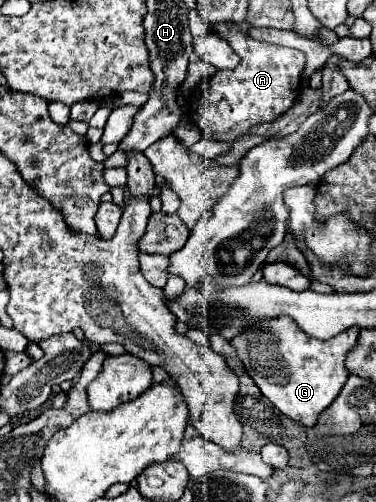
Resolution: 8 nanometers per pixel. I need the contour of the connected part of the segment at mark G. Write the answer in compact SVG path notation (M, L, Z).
M287 316L259 320L255 326L247 328L253 330L245 330L231 338L231 346L237 350L245 372L281 414L307 428L315 426L317 416L337 398L349 378L345 356L355 348L359 330L351 328L331 340L317 340L299 330L295 320Z

